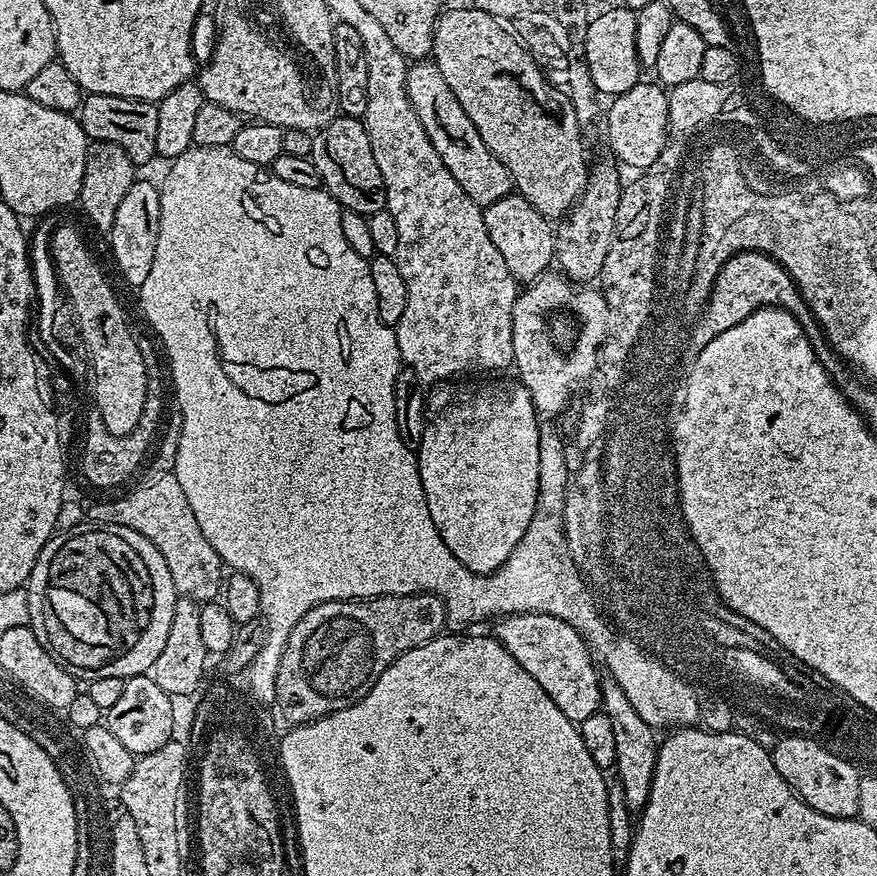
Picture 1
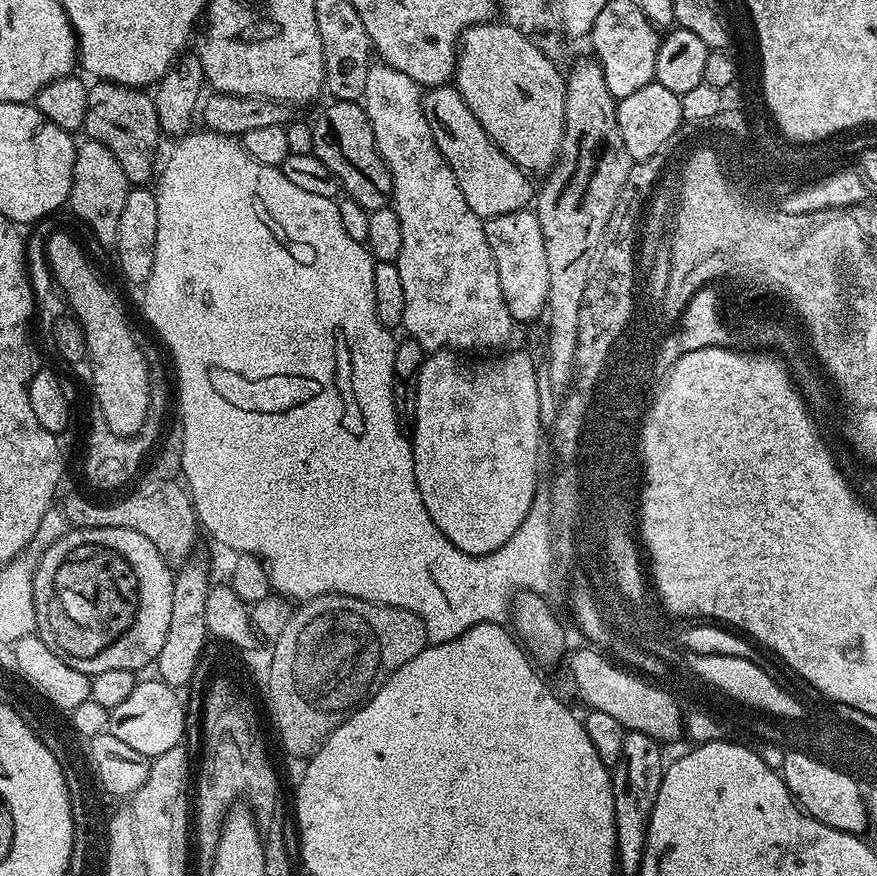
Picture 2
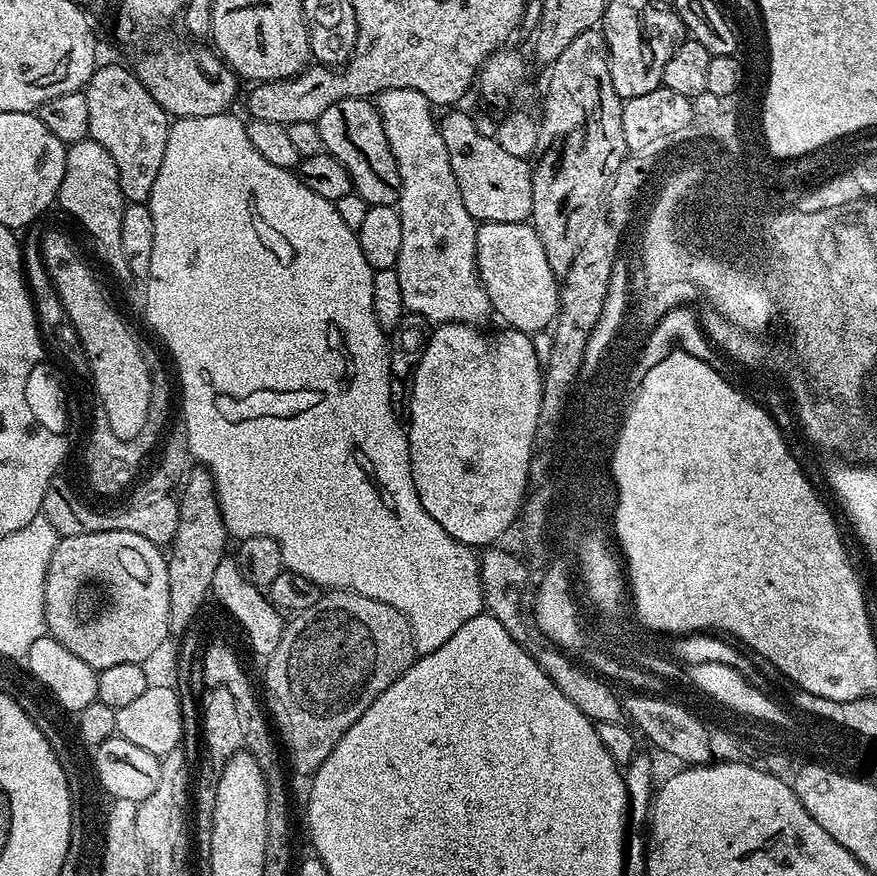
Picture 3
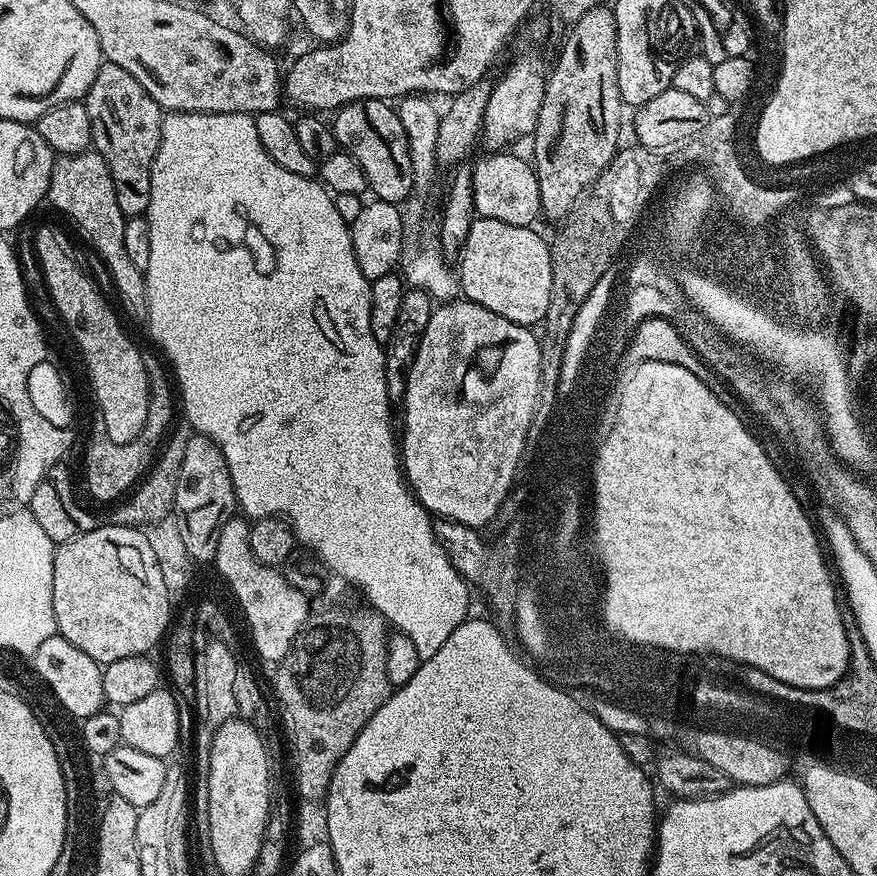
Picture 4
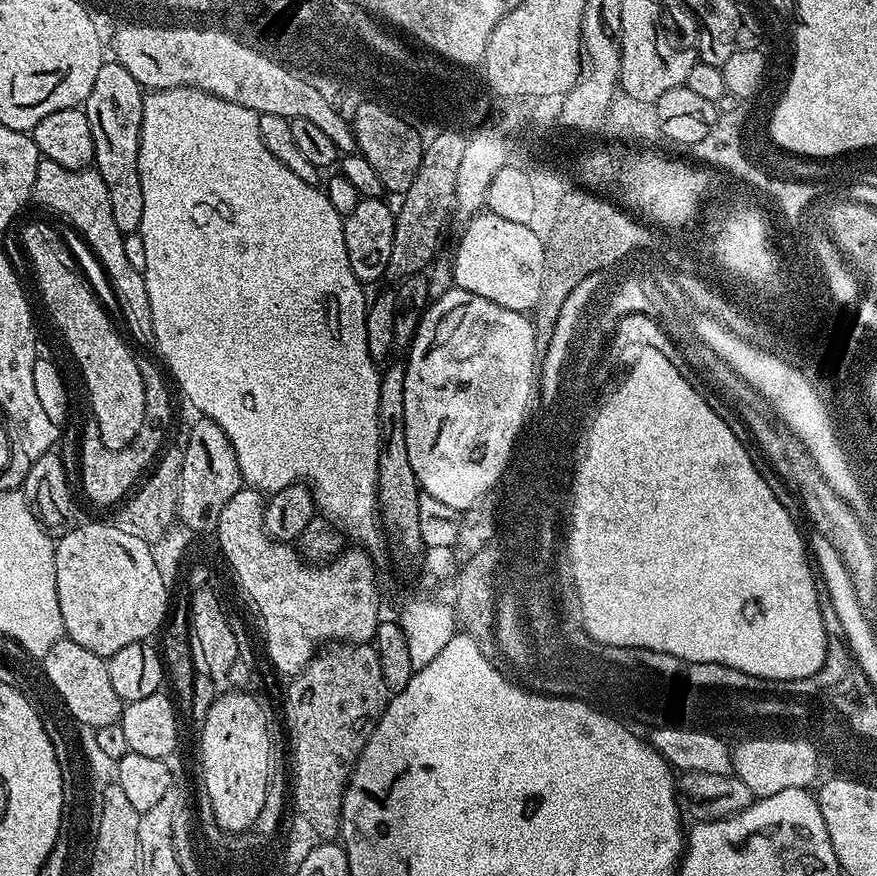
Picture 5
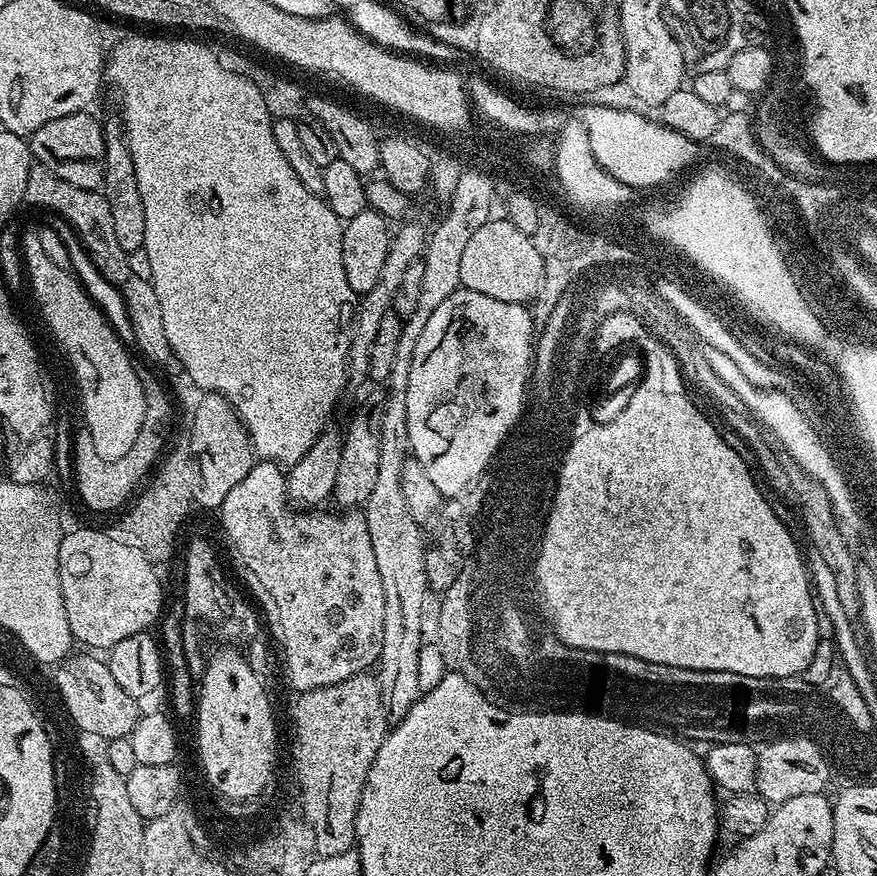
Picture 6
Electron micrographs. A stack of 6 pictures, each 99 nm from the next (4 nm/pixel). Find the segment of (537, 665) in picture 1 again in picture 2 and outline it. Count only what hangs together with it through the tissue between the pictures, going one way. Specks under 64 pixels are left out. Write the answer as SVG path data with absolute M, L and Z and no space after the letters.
M585 646L571 653L570 678L576 692L588 703L589 709L597 708L602 714L611 714L618 718L629 732L650 734L650 738L661 742L676 740L686 728L685 713L680 713L677 697L667 689L645 687L643 678L632 670L617 666L603 651L592 646Z

